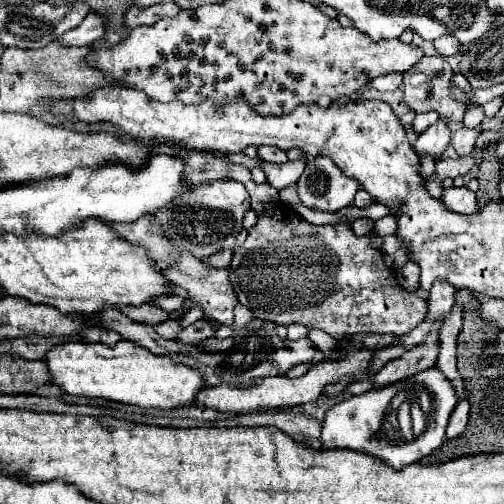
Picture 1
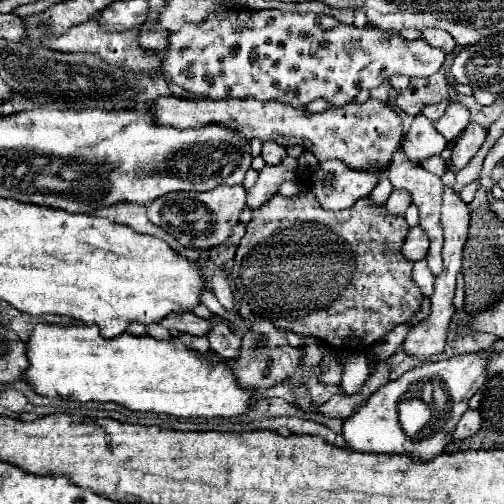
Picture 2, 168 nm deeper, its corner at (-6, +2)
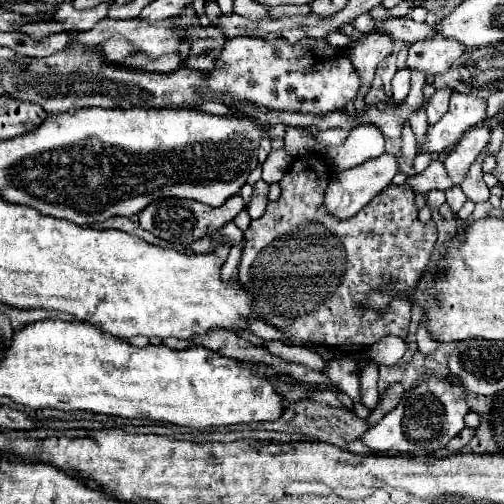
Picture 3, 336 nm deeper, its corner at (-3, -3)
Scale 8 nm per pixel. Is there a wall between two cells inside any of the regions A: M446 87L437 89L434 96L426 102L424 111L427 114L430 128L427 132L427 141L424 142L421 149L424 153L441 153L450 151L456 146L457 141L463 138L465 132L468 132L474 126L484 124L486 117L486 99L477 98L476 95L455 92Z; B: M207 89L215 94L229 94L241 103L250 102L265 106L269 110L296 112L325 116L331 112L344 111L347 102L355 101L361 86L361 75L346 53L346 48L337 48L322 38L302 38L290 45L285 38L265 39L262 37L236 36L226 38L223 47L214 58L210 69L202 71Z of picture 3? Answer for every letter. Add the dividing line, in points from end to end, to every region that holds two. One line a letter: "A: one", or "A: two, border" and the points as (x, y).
A: two, border (452, 94), (449, 97), (448, 107), (444, 114), (430, 125)
B: one

